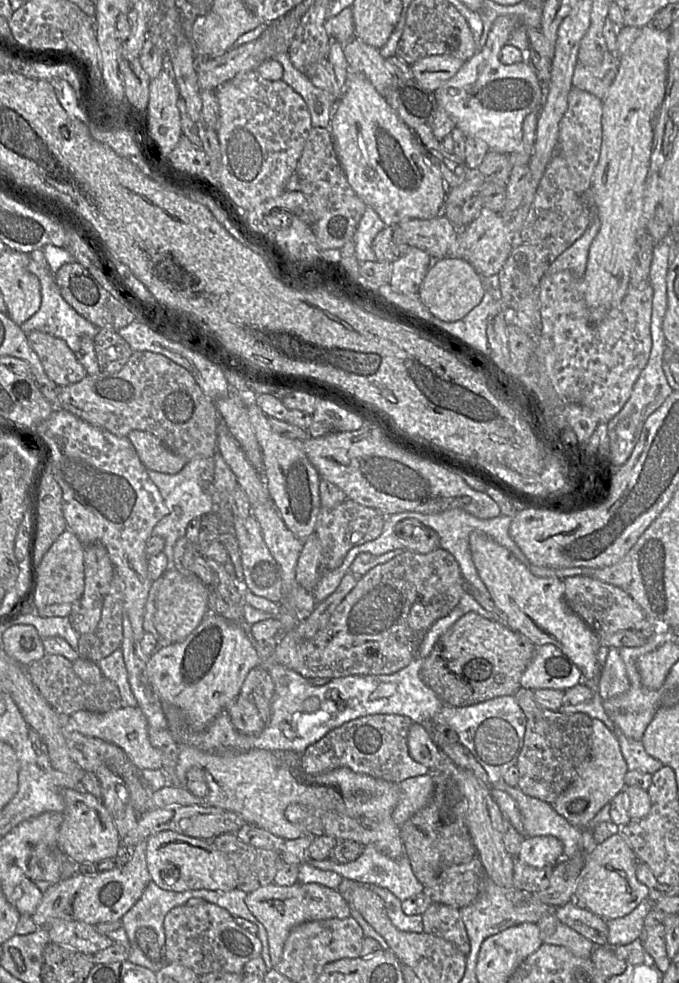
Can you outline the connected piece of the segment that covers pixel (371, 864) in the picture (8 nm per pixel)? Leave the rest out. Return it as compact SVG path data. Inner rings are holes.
M374 845L364 846L360 856L348 863L339 863L330 859L309 859L308 862L316 868L333 871L345 879L386 888L401 901L423 892L424 889L422 883L413 874L410 861L405 854L397 859L391 859L380 853Z

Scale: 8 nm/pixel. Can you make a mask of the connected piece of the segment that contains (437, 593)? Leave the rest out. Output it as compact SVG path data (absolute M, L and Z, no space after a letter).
M437 548L426 554L402 552L360 576L356 586L336 607L326 626L312 638L300 638L295 629L286 632L271 656L267 660L260 659L260 664L248 673L236 698L250 698L255 681L261 676L261 667L268 668L273 662L294 670L306 679L394 674L418 657L427 631L438 619L448 615L458 605L466 591L467 582L461 574L459 564L448 551Z

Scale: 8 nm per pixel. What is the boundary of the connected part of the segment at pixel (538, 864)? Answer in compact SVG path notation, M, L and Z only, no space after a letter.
M550 835L524 837L516 859L537 869L554 866L563 858L562 842Z

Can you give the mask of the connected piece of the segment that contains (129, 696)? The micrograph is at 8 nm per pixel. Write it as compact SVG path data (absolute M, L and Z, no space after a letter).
M116 649L109 656L99 659L95 663L101 669L103 677L111 680L118 687L122 706L138 707L138 702L129 683L122 649Z

